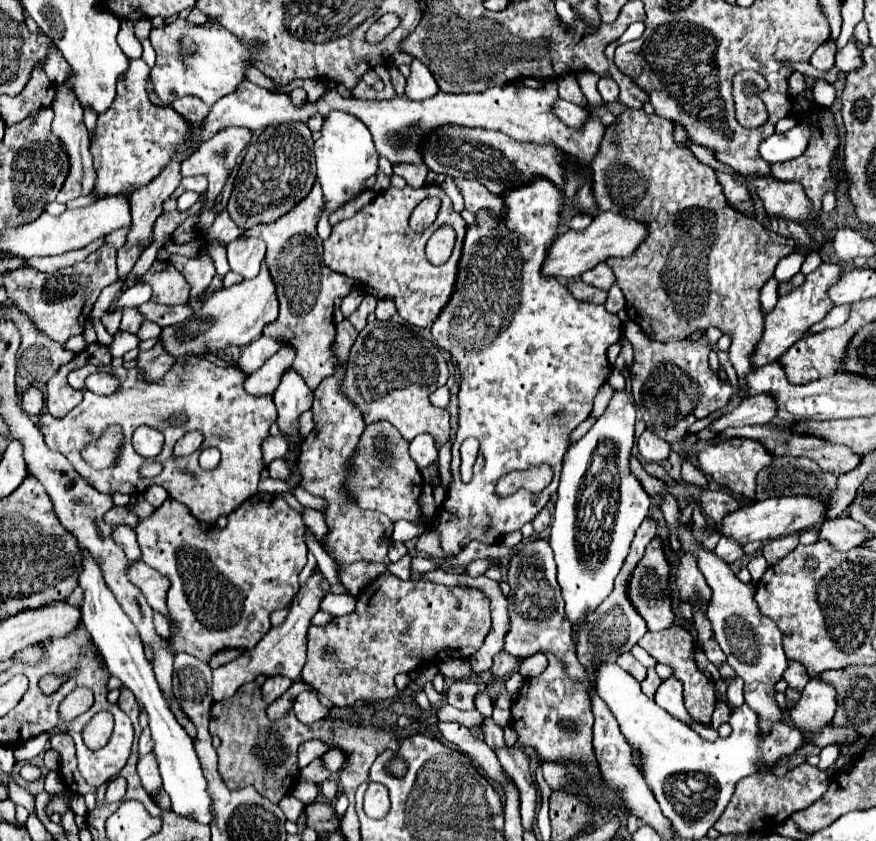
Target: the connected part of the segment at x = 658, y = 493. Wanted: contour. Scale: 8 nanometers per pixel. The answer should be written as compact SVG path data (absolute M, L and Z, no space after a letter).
M631 455L629 463L631 463L631 473L637 477L637 481L641 481L647 495L661 509L665 523L669 527L669 533L671 535L675 533L679 537L683 551L695 555L697 565L707 579L707 585L713 589L713 597L707 605L705 615L713 625L717 643L721 645L723 653L727 655L727 663L735 669L737 677L741 677L745 681L745 703L757 713L757 719L761 725L761 735L769 733L769 727L783 723L783 711L779 709L779 705L775 701L775 683L781 679L781 675L787 667L787 657L785 657L783 647L781 647L781 631L777 629L777 625L773 625L773 621L769 621L769 617L765 617L757 609L755 585L739 581L735 577L735 573L731 571L731 567L725 561L721 561L713 551L707 551L701 543L697 543L689 525L679 521L681 509L679 509L677 499L667 491L667 485L661 479L649 475L643 469L643 463L635 455Z

